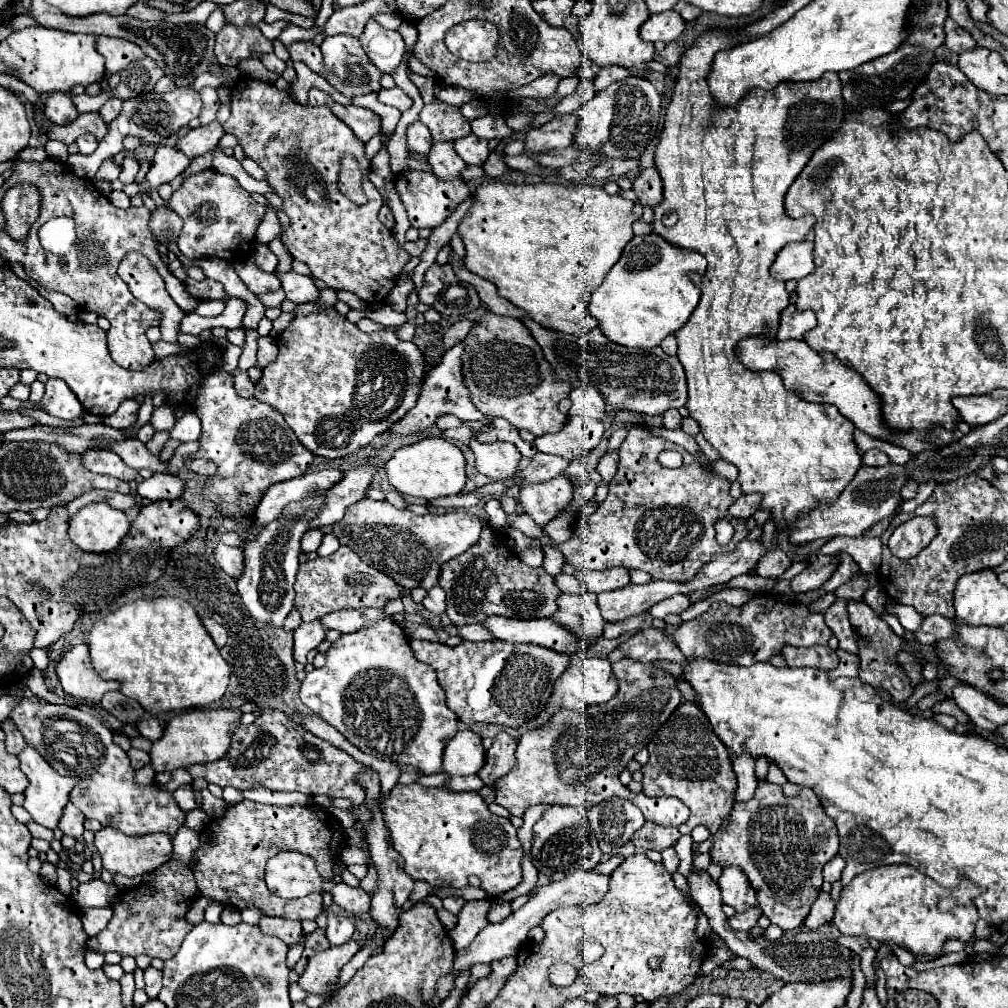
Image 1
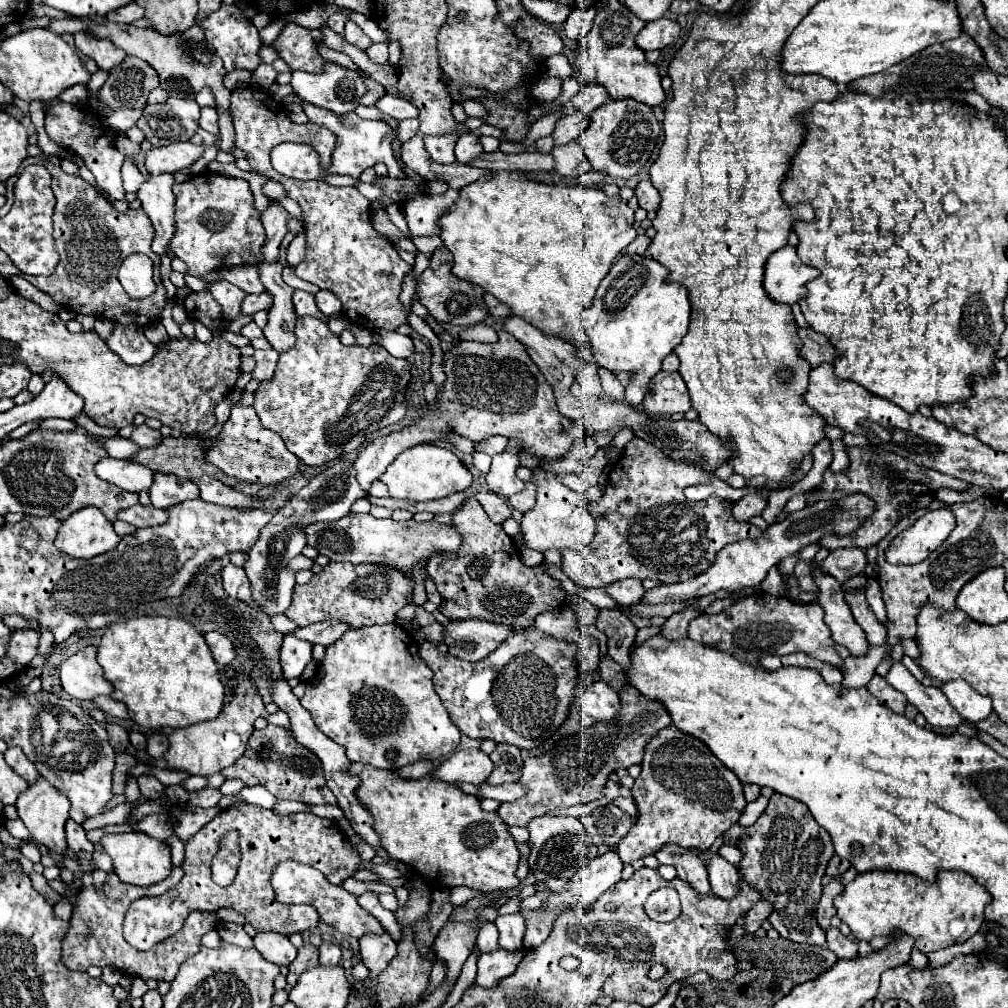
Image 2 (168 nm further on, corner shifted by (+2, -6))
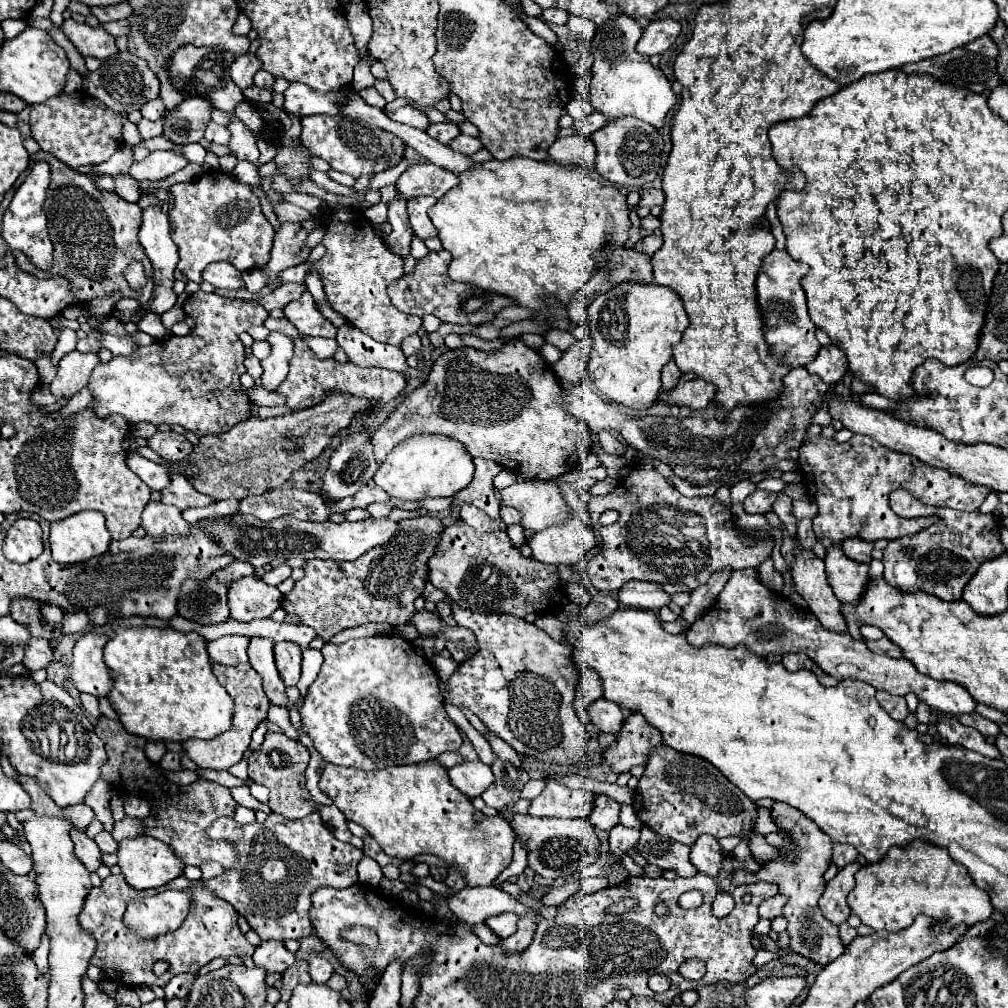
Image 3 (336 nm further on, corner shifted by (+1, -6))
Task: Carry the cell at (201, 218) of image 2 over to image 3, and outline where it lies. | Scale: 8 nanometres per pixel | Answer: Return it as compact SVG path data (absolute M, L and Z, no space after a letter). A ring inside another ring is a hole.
M204 173L190 183L172 185L174 207L168 217L174 223L172 239L178 245L178 269L190 279L200 283L202 271L214 261L228 261L238 271L264 267L270 257L274 227L264 217L258 197L250 185L244 185L228 173Z

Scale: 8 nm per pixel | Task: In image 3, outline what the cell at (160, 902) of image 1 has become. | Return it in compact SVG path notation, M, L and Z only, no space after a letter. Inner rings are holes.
M122 873L110 875L102 881L100 887L92 887L90 895L86 897L84 909L80 913L80 925L86 931L90 931L98 941L98 949L92 955L90 965L100 967L110 981L120 985L158 985L158 987L164 987L174 975L196 973L200 967L208 965L212 959L218 959L218 957L232 957L232 955L252 957L254 947L240 933L236 919L238 919L238 913L228 901L216 897L210 889L204 889L200 883L192 883L184 875L170 881L162 889L150 889L150 891L132 889L124 881ZM164 889L188 891L192 895L190 913L180 925L180 929L160 937L136 937L136 933L130 933L130 929L124 925L124 911L128 901L136 897L156 895ZM156 961L168 961L170 971L166 971L162 977L156 977L152 973L152 965Z

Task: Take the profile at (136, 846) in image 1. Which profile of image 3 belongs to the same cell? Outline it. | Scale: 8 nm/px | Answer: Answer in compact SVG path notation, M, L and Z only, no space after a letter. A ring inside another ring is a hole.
M134 837L134 839L124 839L120 841L118 847L118 865L126 877L126 881L134 889L152 889L152 887L162 887L168 881L176 879L184 871L184 863L174 855L174 849L154 837Z

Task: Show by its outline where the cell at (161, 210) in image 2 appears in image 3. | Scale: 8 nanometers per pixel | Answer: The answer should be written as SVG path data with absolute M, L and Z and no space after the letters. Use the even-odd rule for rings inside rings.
M148 207L142 215L142 227L140 227L140 233L138 233L138 239L140 239L140 245L144 247L144 253L146 257L150 259L152 263L152 279L154 279L154 289L152 289L152 301L148 301L148 305L144 307L146 311L152 311L156 315L162 315L166 311L170 311L176 303L176 293L172 289L174 285L174 269L176 269L176 263L178 263L178 249L176 249L176 243L172 241L170 237L170 225L168 225L168 217L162 213L160 207Z

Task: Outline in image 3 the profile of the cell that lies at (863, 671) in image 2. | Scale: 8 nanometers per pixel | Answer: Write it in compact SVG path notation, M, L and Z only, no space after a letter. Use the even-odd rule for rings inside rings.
M936 509L938 523L912 535L890 541L884 549L884 579L900 591L926 591L944 601L958 601L962 589L976 573L980 563L1004 553L1000 543L1000 521L994 515L978 515L976 511Z

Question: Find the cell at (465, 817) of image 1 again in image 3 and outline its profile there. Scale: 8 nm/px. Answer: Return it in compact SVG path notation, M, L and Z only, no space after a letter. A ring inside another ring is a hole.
M428 761L424 765L400 765L378 771L360 771L352 767L338 767L328 763L320 775L320 791L332 799L332 803L344 813L346 821L362 825L390 857L402 861L414 859L422 853L432 853L446 861L448 867L458 865L470 887L492 885L494 879L512 863L514 849L514 831L502 815L486 817L482 811L476 811L468 797L464 797L446 777L448 769L438 761Z

